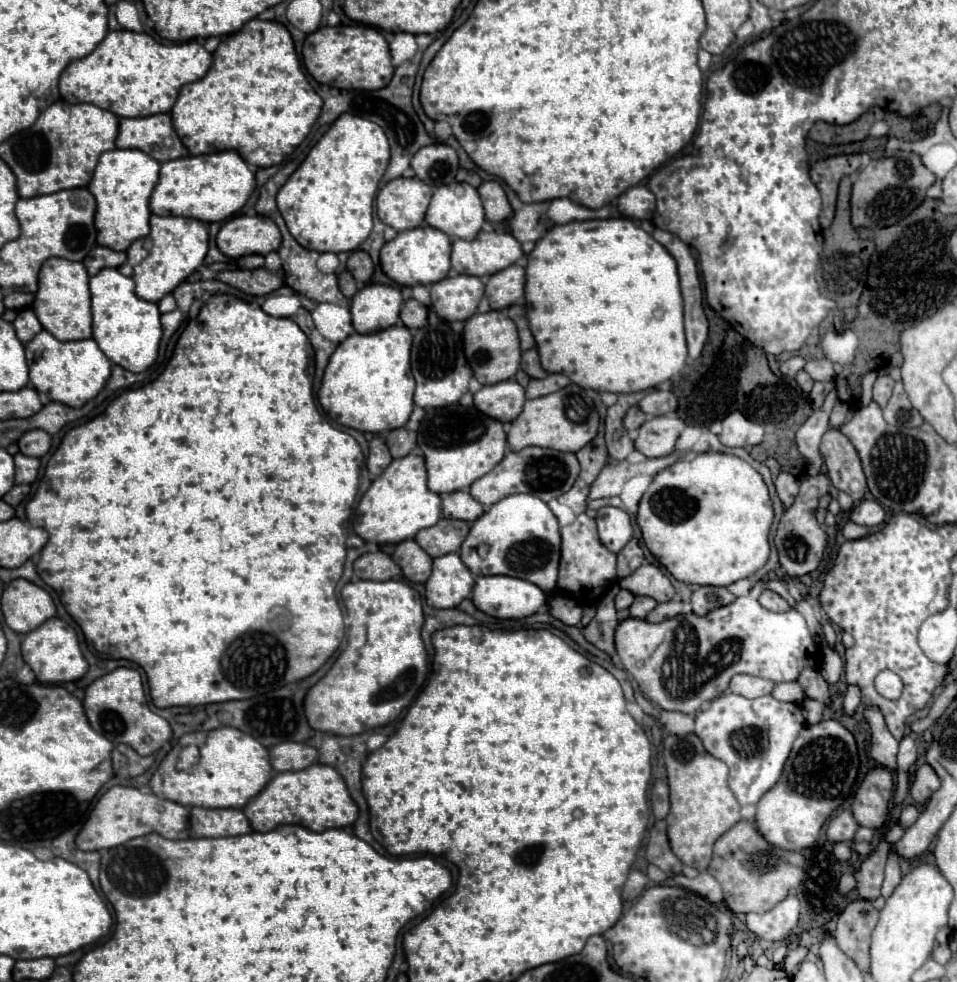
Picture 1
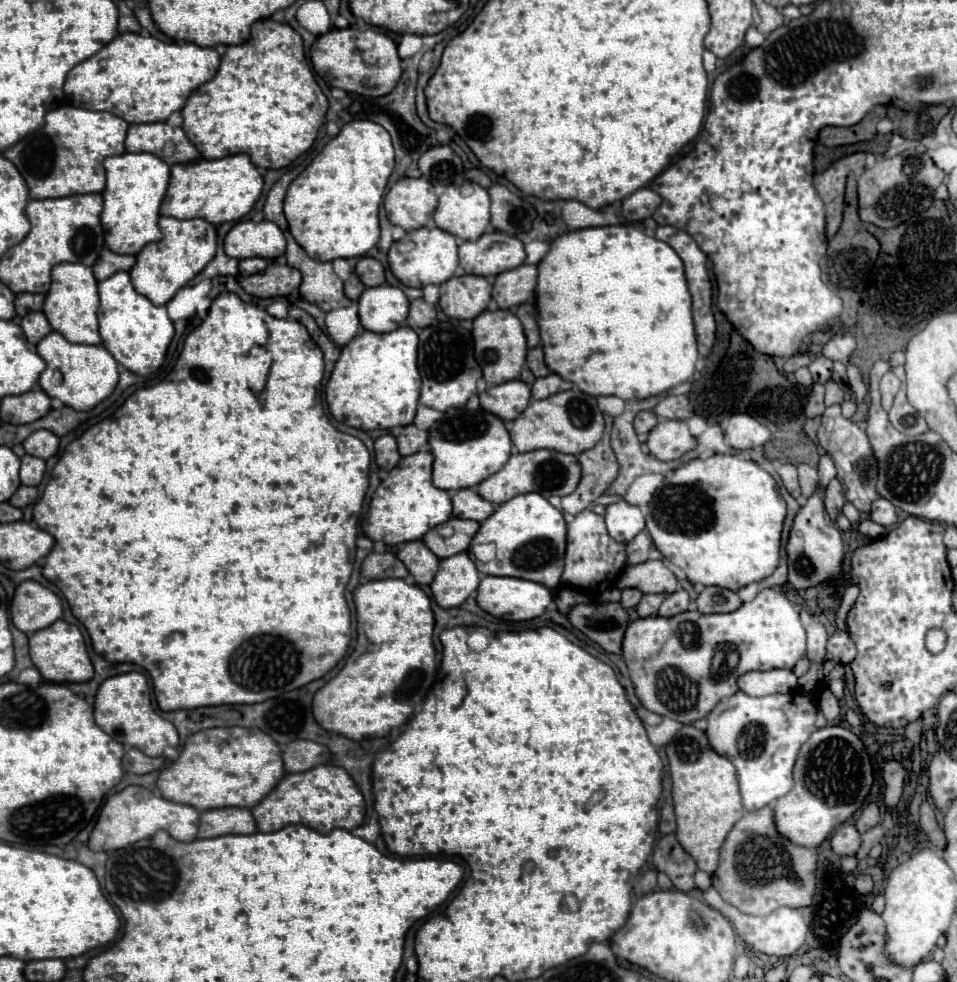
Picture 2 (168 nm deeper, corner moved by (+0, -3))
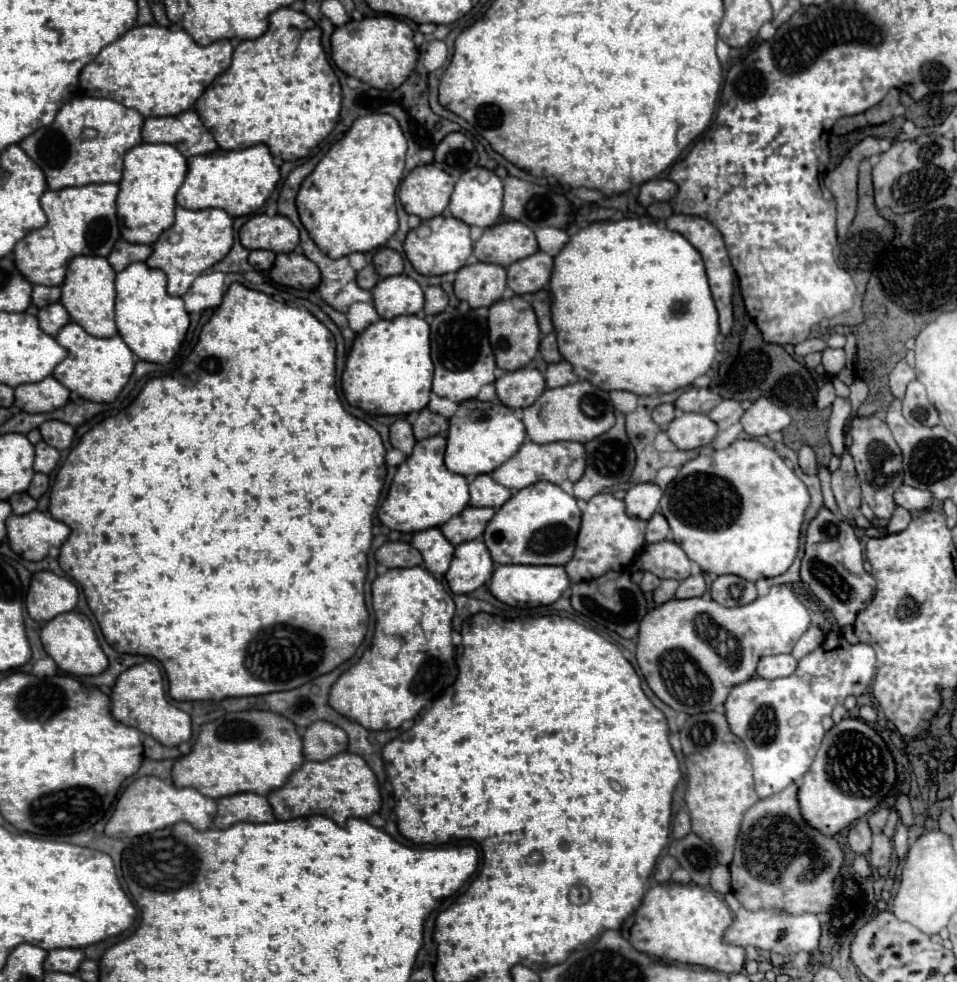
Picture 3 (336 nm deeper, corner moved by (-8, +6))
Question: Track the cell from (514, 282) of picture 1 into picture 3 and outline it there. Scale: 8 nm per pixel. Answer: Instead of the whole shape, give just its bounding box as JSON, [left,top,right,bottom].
[508,250,554,296]

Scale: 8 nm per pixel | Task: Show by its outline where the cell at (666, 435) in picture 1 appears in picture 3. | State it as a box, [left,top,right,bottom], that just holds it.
[666,412,718,450]

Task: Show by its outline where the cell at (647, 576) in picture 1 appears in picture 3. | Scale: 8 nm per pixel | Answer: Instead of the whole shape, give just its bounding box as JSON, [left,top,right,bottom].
[636,540,692,580]

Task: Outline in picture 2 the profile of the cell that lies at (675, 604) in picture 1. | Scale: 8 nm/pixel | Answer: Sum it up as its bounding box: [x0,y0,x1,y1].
[658,589,690,617]

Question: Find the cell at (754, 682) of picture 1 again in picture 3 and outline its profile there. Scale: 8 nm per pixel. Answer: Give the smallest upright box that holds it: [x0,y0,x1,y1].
[758,654,796,680]

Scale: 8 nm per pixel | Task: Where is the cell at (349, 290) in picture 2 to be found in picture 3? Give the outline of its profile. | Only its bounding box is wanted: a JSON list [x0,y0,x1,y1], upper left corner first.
[358,264,380,290]

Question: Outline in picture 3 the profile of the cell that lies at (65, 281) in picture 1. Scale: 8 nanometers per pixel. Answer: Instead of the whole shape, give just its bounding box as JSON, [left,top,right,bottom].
[60,256,118,336]

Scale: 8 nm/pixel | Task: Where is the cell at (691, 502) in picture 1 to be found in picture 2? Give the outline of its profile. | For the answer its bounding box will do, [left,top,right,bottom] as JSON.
[646,455,786,591]

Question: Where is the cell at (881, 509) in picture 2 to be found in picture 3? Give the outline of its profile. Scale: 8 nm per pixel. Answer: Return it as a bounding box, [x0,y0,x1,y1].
[896,486,934,510]

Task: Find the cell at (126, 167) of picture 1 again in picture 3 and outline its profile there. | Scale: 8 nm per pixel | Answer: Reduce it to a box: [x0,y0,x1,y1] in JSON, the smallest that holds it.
[118,144,188,244]

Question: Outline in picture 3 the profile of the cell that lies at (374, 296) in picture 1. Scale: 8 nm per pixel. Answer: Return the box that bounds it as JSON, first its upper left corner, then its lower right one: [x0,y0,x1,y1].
[372,274,424,318]

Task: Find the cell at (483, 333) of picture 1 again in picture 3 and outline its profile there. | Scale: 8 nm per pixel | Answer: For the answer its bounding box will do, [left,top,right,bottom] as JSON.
[488,296,540,370]

